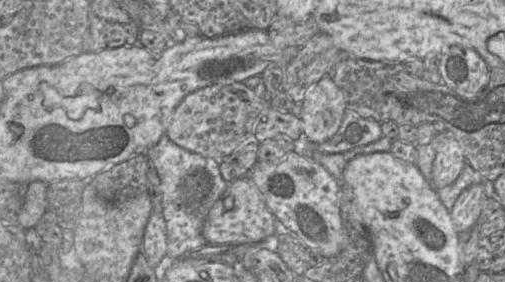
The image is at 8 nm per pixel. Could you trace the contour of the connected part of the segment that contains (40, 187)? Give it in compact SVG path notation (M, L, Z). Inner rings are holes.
M39 180L28 184L24 204L18 219L18 225L23 229L35 228L47 211L47 187L47 183Z

